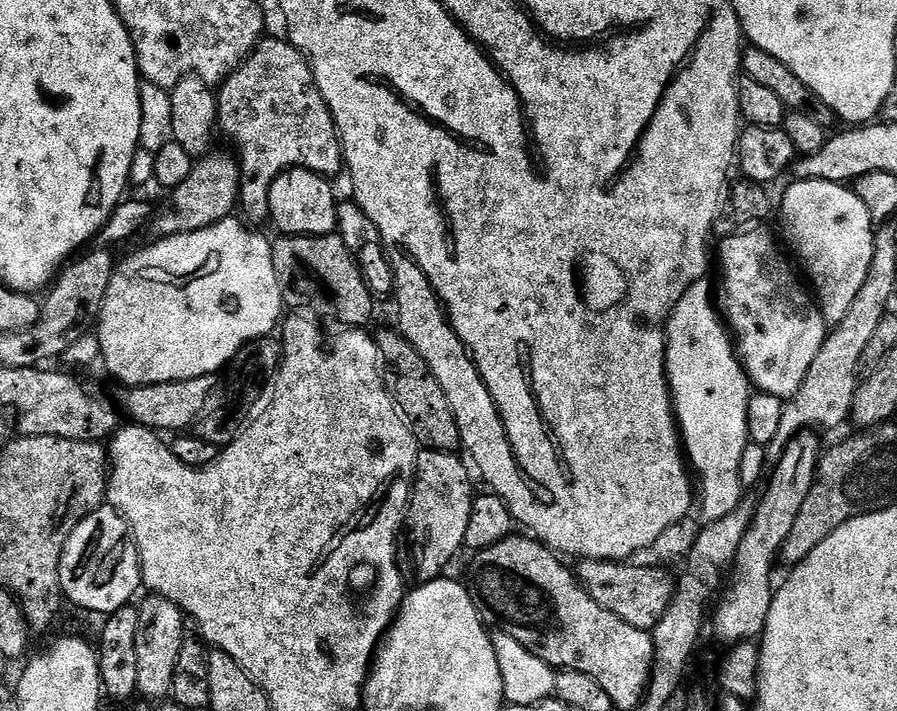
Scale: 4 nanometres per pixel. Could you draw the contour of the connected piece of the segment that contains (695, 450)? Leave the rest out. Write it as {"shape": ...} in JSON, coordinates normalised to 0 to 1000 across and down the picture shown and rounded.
{"shape":[[[784,392],[771,399],[747,442],[740,475],[740,525],[745,529],[749,579],[754,584],[754,599],[766,651],[780,674],[778,720],[780,714],[781,723],[786,726],[784,730],[793,734],[809,729],[809,723],[814,723],[814,717],[818,717],[818,712],[823,712],[827,702],[825,657],[827,639],[836,622],[832,599],[836,536],[821,498],[821,487],[810,454],[805,449],[804,435],[799,423],[798,428],[794,423],[794,405],[789,398],[788,392]]]}

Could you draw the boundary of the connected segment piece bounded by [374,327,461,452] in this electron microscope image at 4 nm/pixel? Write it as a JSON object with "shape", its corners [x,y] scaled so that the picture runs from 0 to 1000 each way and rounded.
{"shape":[[[428,461],[417,473],[424,494],[428,540],[433,544],[437,564],[446,575],[446,584],[454,591],[469,632],[508,636],[514,629],[513,606],[506,588],[506,577],[502,577],[502,565],[493,543],[488,543],[475,504],[470,504],[470,498],[462,492],[462,487],[449,467],[437,461]]]}

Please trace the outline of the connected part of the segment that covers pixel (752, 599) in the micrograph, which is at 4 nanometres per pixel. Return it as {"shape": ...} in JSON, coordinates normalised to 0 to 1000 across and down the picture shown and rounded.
{"shape":[[[893,610],[882,619],[872,644],[855,671],[856,688],[853,689],[852,699],[845,703],[841,734],[836,734],[836,745],[832,745],[827,768],[823,768],[821,790],[815,800],[814,820],[810,823],[812,834],[809,827],[806,834],[807,845],[797,851],[798,862],[796,855],[792,866],[792,883],[794,878],[795,892],[808,909],[837,902],[851,890],[863,837],[861,797],[867,793],[870,771],[890,729],[890,717],[894,717],[894,706],[899,706],[899,695],[903,695],[903,684],[907,684],[910,677],[910,657],[914,653],[916,640],[914,619],[910,613],[913,612]]]}

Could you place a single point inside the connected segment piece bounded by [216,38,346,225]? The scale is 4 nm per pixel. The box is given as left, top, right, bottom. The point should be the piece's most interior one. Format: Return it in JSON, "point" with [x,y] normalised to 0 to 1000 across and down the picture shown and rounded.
{"point":[301,149]}

